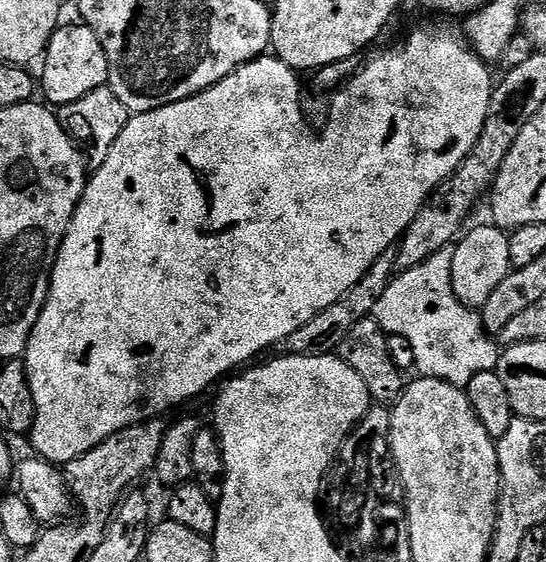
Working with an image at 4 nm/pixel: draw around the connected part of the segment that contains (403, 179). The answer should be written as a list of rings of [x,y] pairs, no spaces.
[[[426,26],[423,30],[412,31],[403,42],[396,43],[391,50],[376,55],[363,70],[361,67],[357,72],[351,74],[345,85],[335,93],[339,94],[330,102],[330,119],[327,120],[326,127],[322,130],[322,138],[318,134],[313,134],[309,124],[306,123],[306,114],[302,111],[302,86],[298,83],[299,75],[292,68],[288,68],[288,64],[284,64],[279,58],[273,56],[255,58],[254,61],[244,64],[239,70],[232,72],[227,78],[220,80],[212,88],[208,88],[196,96],[185,98],[176,104],[168,104],[164,108],[156,108],[152,112],[133,115],[127,122],[124,132],[120,132],[116,144],[112,144],[112,152],[108,152],[108,160],[104,160],[104,164],[97,166],[89,175],[86,190],[72,216],[72,224],[60,244],[60,252],[54,261],[54,271],[50,273],[50,291],[46,297],[46,303],[36,320],[36,328],[32,328],[32,336],[26,345],[24,355],[26,380],[34,405],[34,426],[29,432],[28,441],[34,445],[33,453],[37,457],[55,464],[71,462],[76,460],[76,456],[84,456],[84,452],[96,448],[96,444],[108,440],[108,436],[129,426],[135,426],[137,422],[165,415],[165,410],[170,410],[173,406],[182,406],[185,402],[200,397],[213,382],[221,383],[223,379],[233,375],[239,368],[253,363],[257,359],[254,357],[264,353],[269,346],[274,346],[277,342],[278,345],[285,343],[286,338],[292,336],[292,332],[296,332],[296,328],[304,328],[304,324],[308,324],[308,320],[312,320],[312,316],[320,316],[320,312],[324,312],[324,308],[332,308],[332,304],[336,304],[336,300],[340,300],[340,296],[344,296],[353,286],[360,284],[364,272],[368,272],[368,268],[372,268],[372,264],[376,264],[378,257],[401,239],[402,233],[406,231],[408,224],[412,224],[412,220],[416,220],[416,216],[422,211],[422,207],[426,205],[430,195],[441,186],[445,178],[449,178],[451,172],[468,156],[468,152],[472,152],[472,144],[476,144],[476,140],[484,128],[484,120],[488,116],[492,78],[490,82],[490,74],[486,71],[489,70],[487,63],[483,62],[459,35],[458,38],[450,30],[441,30],[438,26]]]

